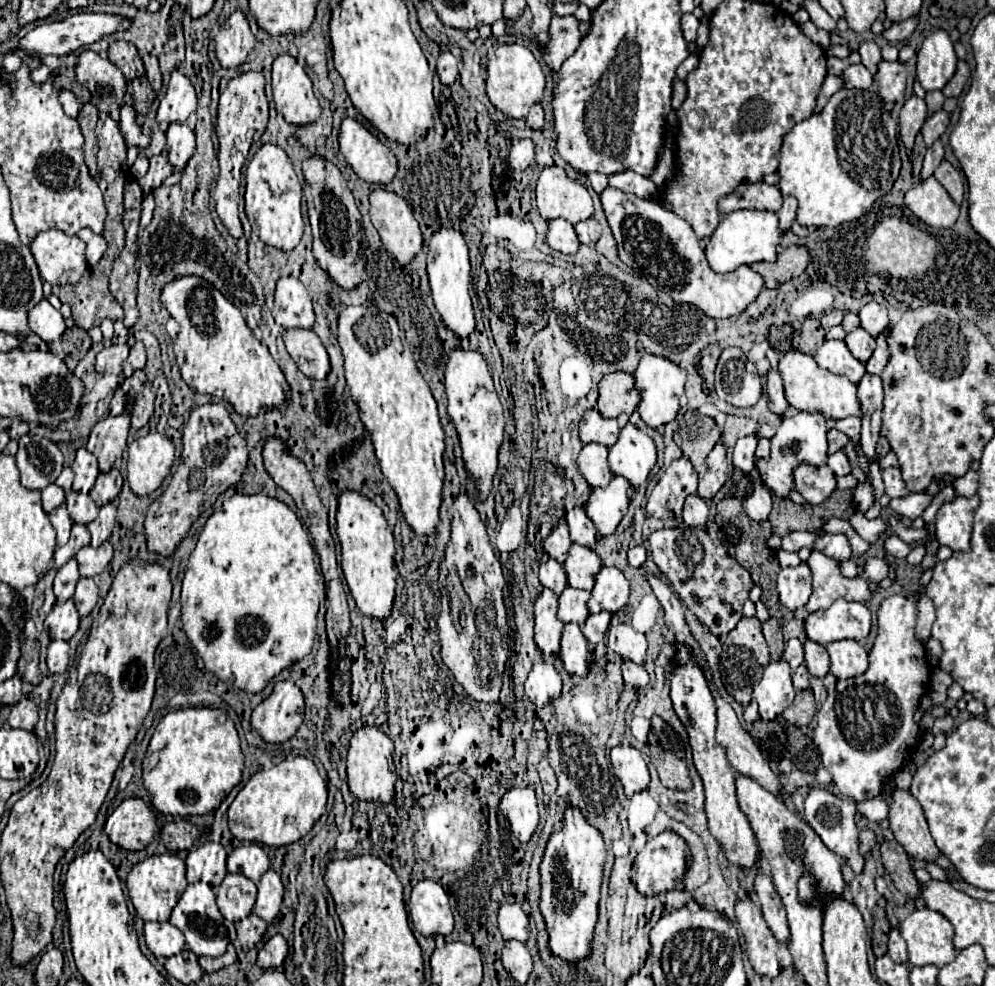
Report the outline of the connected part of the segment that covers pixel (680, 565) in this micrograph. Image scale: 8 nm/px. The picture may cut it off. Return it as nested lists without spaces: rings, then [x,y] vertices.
[[[677,526],[657,530],[649,536],[649,544],[657,568],[667,576],[671,588],[685,602],[685,606],[697,616],[707,632],[715,634],[717,638],[725,638],[743,618],[743,604],[753,588],[749,572],[735,558],[721,552],[705,528]]]

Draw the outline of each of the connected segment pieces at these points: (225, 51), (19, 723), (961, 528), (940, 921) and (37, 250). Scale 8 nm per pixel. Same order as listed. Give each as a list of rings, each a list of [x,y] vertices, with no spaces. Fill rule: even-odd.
[[[241,10],[233,12],[223,24],[219,34],[215,36],[215,54],[223,68],[241,66],[249,52],[255,46],[255,36],[251,34],[249,22]]]
[[[21,698],[9,714],[7,724],[11,728],[21,728],[21,730],[33,730],[37,724],[37,706],[31,698]]]
[[[957,496],[953,502],[943,504],[935,520],[937,540],[943,546],[949,546],[951,550],[969,552],[975,508],[979,508],[979,496],[971,498]]]
[[[919,908],[907,916],[899,930],[907,942],[911,966],[933,964],[941,968],[957,956],[953,946],[953,926],[941,912]]]
[[[53,228],[39,232],[31,244],[41,280],[49,284],[75,284],[87,270],[85,242]]]

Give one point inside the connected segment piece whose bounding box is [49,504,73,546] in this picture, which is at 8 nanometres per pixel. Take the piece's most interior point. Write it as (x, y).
(60, 519)

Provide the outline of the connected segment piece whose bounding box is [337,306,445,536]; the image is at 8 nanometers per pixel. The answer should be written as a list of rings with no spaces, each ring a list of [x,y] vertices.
[[[349,306],[339,316],[337,340],[345,356],[345,378],[351,398],[361,410],[361,422],[371,434],[383,476],[395,490],[407,524],[419,536],[435,534],[445,476],[443,428],[437,402],[415,366],[413,352],[405,344],[405,332],[391,314],[375,306],[365,310]]]

